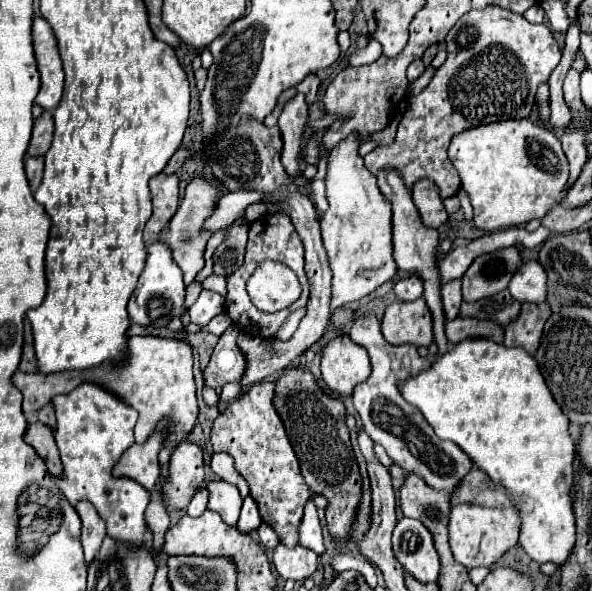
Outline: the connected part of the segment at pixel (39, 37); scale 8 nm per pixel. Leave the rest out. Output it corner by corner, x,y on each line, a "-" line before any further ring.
40,16
32,20
32,46
40,72
40,92
36,96
36,104
44,110
54,110
62,98
64,72
54,34
48,28
48,22

